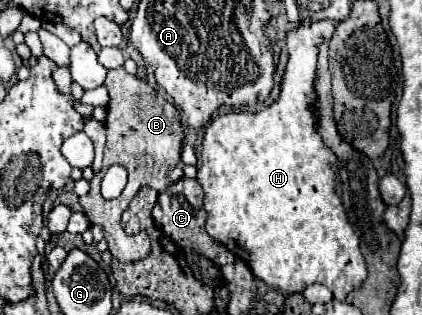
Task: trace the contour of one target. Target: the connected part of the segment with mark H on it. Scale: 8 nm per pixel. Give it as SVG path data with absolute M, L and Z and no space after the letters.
M323 19L299 23L287 31L289 59L281 77L277 101L257 113L235 111L215 117L203 135L203 161L197 171L197 181L205 193L203 207L209 215L205 225L207 233L229 247L229 251L235 253L237 249L239 253L235 255L247 261L257 279L287 293L301 293L313 283L323 283L337 299L345 299L349 291L361 287L367 267L359 249L359 237L349 225L343 203L335 193L333 165L337 163L337 155L323 143L323 137L317 131L317 55L319 45L331 39L333 29L335 25Z

